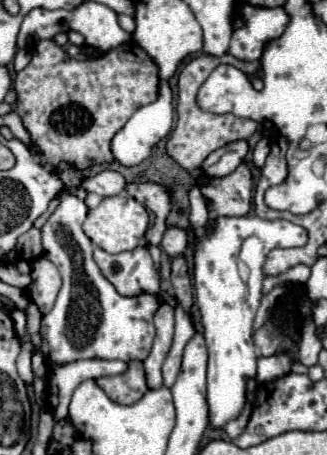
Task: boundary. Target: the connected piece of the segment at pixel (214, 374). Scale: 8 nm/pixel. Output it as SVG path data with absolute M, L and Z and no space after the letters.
M219 217L213 227L205 231L203 237L197 237L193 249L193 283L195 297L201 311L203 335L209 349L209 367L207 367L207 401L209 401L209 419L211 427L223 427L239 411L245 403L245 385L251 377L255 377L257 369L257 351L253 343L253 319L261 301L261 283L263 283L263 263L267 253L273 247L301 247L307 243L307 231L289 221L265 221L259 217Z

